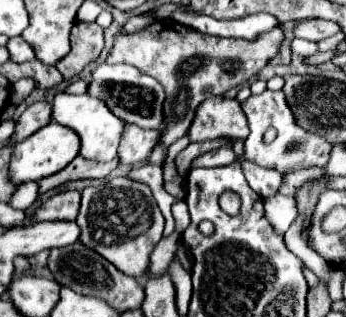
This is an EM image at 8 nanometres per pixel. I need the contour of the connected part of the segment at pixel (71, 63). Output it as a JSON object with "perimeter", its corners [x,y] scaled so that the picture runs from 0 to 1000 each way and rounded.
{"perimeter":[[[223,69],[205,95],[205,164],[162,199],[185,252],[223,240],[257,196],[280,189],[298,158],[298,88],[246,69]]]}

